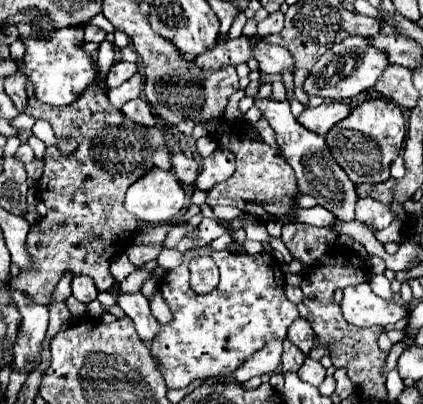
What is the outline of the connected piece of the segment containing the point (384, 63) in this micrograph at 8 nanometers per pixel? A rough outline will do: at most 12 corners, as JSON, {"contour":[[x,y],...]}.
{"contour":[[348,36],[310,70],[310,96],[352,98],[390,66],[370,36]]}

